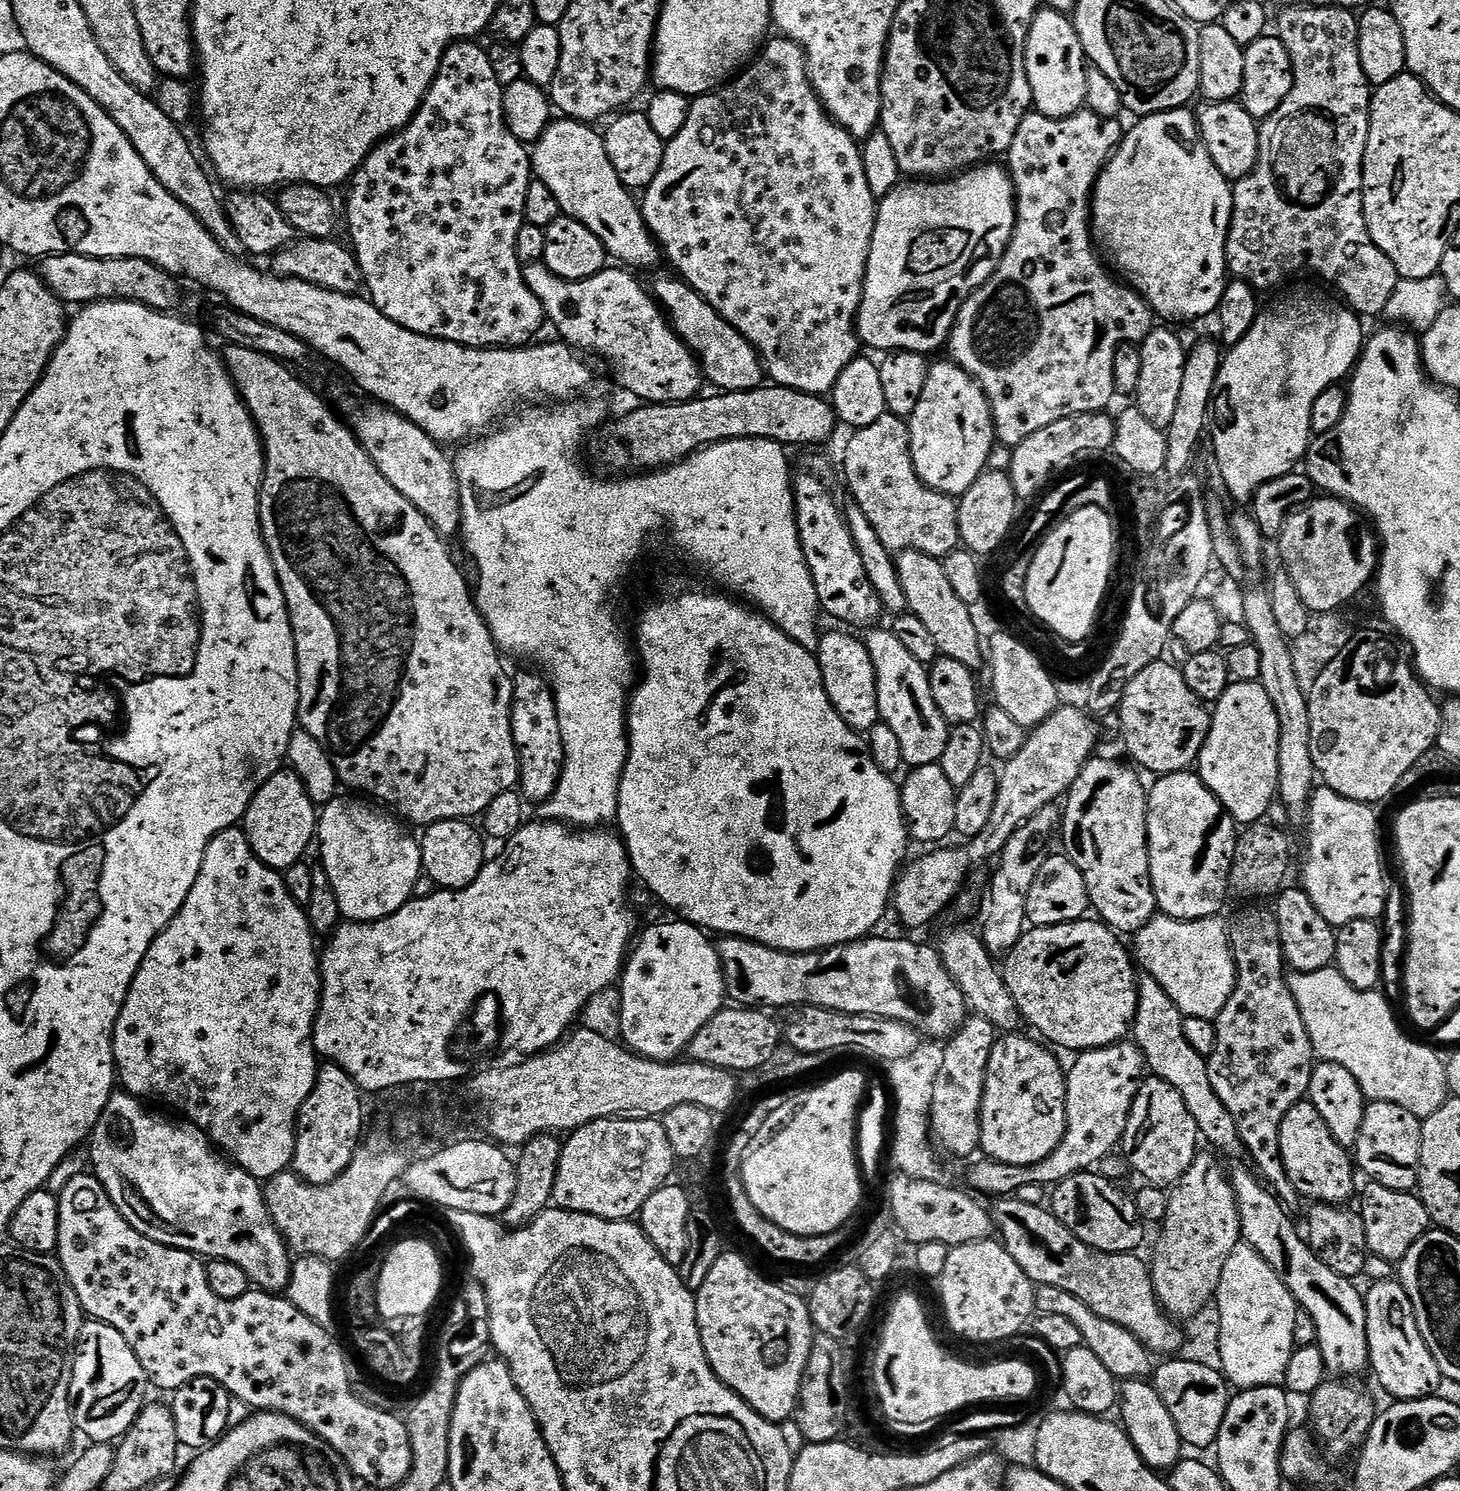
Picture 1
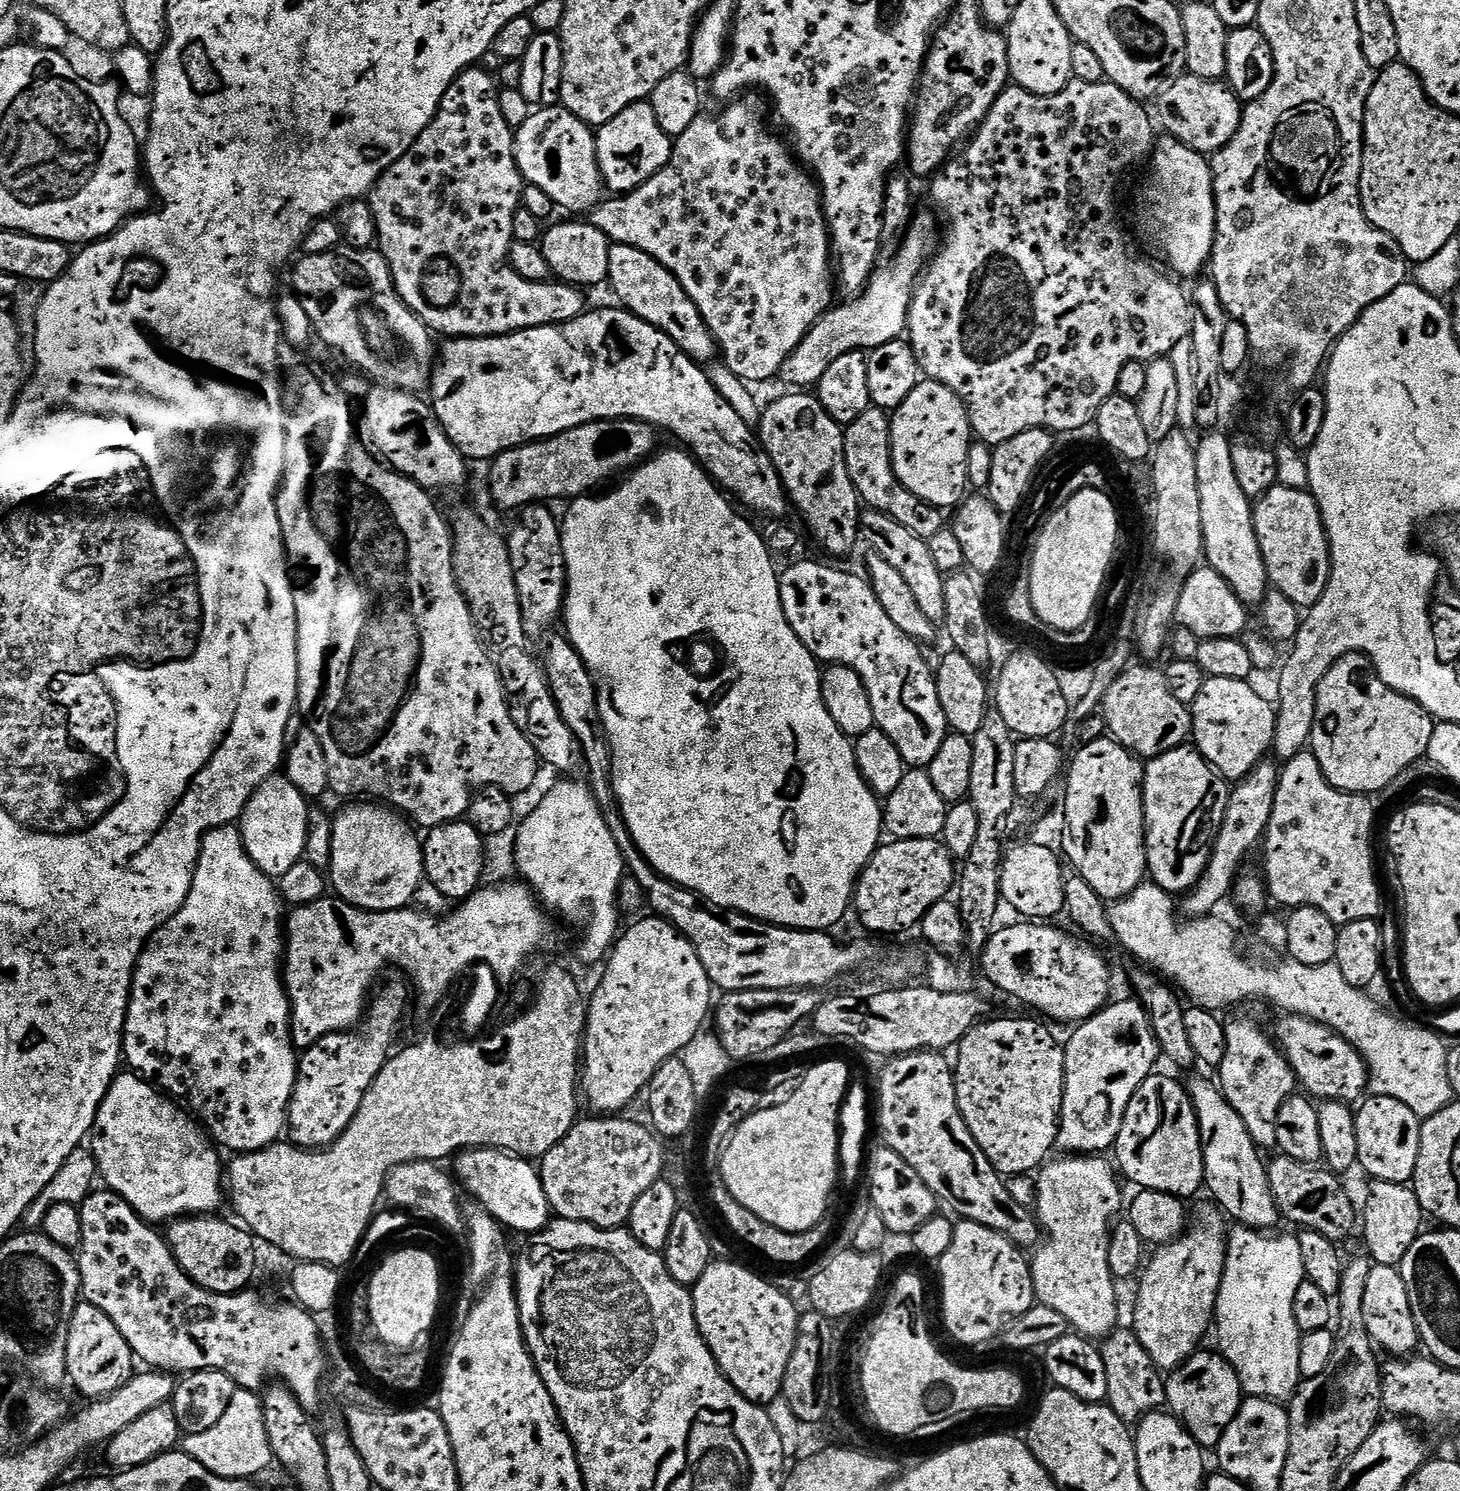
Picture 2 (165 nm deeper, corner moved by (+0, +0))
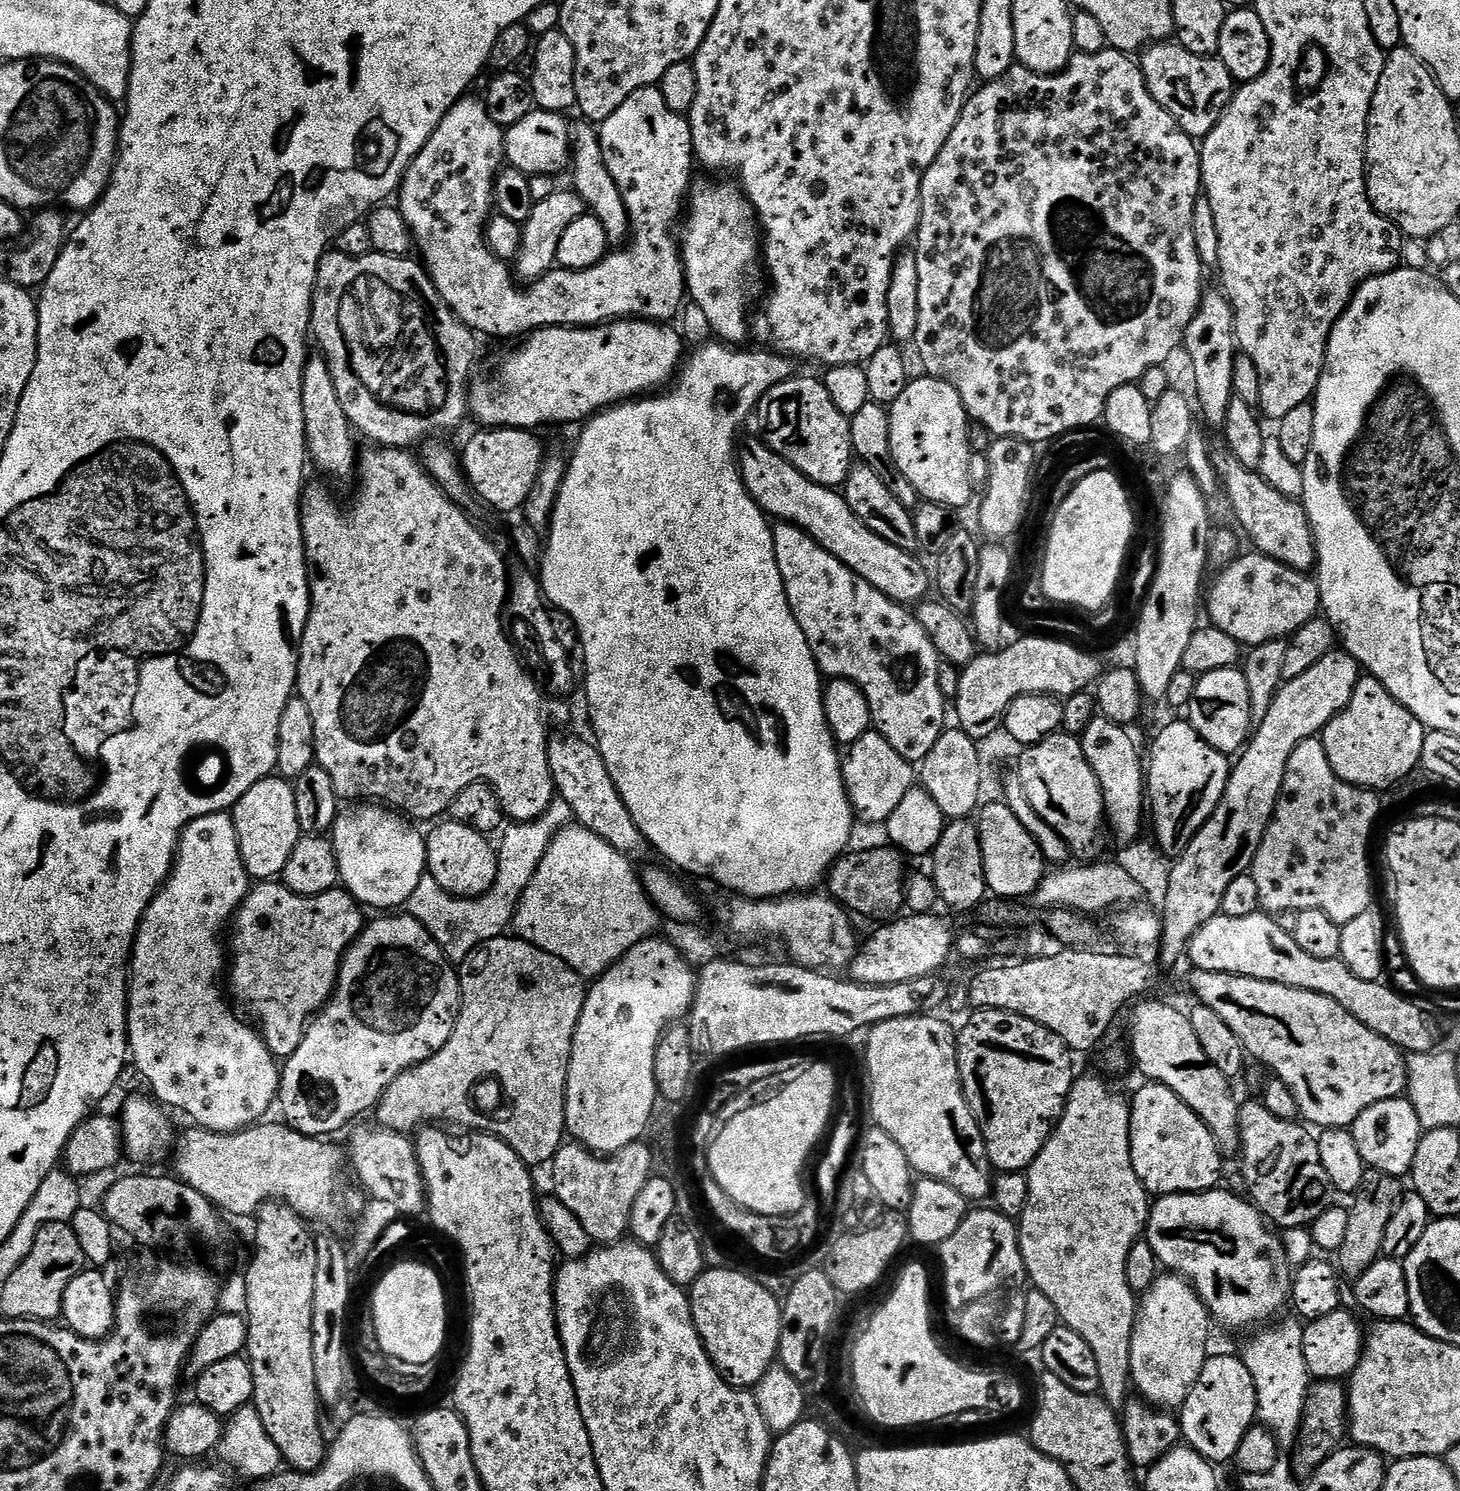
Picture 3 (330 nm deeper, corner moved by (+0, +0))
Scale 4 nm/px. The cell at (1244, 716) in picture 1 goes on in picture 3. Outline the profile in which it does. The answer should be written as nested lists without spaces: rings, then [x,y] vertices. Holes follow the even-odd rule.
[[[1239,667],[1227,668],[1226,670],[1214,670],[1210,674],[1199,677],[1194,690],[1194,698],[1188,703],[1186,709],[1186,719],[1188,723],[1198,730],[1198,734],[1214,750],[1225,754],[1236,754],[1247,745],[1253,731],[1254,721],[1250,710],[1250,686],[1246,686],[1246,678]]]

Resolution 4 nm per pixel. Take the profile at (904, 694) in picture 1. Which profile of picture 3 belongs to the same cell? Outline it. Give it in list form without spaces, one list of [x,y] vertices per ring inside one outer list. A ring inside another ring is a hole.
[[[780,522],[773,527],[772,537],[790,610],[810,642],[821,673],[858,685],[870,702],[875,731],[882,733],[902,758],[924,760],[946,727],[946,701],[938,686],[942,661],[934,642],[926,638],[926,630],[905,605],[886,598],[866,578],[858,578],[801,528]]]

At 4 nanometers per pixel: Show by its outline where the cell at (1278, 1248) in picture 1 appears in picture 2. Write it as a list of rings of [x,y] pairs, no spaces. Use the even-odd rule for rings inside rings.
[[[1196,1080],[1193,1084],[1187,1085],[1188,1095],[1192,1098],[1192,1109],[1196,1112],[1196,1121],[1200,1131],[1200,1145],[1204,1148],[1204,1182],[1206,1192],[1209,1192],[1211,1199],[1215,1201],[1225,1217],[1236,1219],[1237,1225],[1257,1230],[1272,1230],[1276,1223],[1281,1223],[1282,1217],[1278,1206],[1274,1202],[1274,1194],[1270,1190],[1268,1181],[1268,1170],[1265,1161],[1260,1161],[1261,1149],[1257,1148],[1255,1142],[1250,1138],[1246,1130],[1246,1122],[1238,1118],[1234,1106],[1226,1102],[1226,1098],[1220,1092],[1215,1083],[1208,1080]]]

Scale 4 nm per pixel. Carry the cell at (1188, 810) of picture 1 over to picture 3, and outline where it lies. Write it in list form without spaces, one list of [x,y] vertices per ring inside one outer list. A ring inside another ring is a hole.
[[[1180,718],[1174,721],[1157,734],[1156,741],[1152,744],[1152,753],[1149,756],[1147,753],[1146,756],[1146,800],[1150,805],[1150,824],[1156,827],[1155,843],[1165,857],[1179,858],[1186,846],[1190,846],[1194,834],[1198,834],[1198,830],[1202,830],[1210,814],[1214,814],[1226,790],[1229,771],[1229,757],[1206,743],[1187,719]]]

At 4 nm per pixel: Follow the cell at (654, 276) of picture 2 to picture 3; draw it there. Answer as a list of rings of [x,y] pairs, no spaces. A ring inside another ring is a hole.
[[[580,122],[571,129],[571,187],[584,200],[585,209],[602,222],[602,230],[606,230],[609,245],[620,246],[631,237],[632,227],[626,210],[626,202],[622,202],[622,194],[610,170],[606,170],[606,162],[602,158],[599,131],[591,123]]]

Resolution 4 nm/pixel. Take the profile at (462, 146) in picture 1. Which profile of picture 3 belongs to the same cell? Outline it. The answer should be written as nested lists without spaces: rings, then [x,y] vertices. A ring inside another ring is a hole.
[[[653,86],[650,88],[640,88],[634,94],[630,94],[630,98],[626,98],[626,102],[622,102],[622,106],[618,106],[618,110],[614,110],[614,114],[610,114],[610,118],[603,120],[598,126],[598,131],[600,134],[600,145],[602,146],[602,158],[606,162],[606,170],[610,170],[610,175],[614,177],[614,183],[618,185],[618,190],[622,194],[622,202],[626,202],[626,210],[630,218],[630,226],[632,227],[631,237],[619,250],[609,251],[604,259],[589,268],[572,272],[569,268],[553,267],[541,280],[529,283],[527,287],[525,287],[528,288],[525,292],[520,288],[516,288],[517,281],[514,279],[513,269],[509,267],[505,261],[499,260],[498,257],[488,249],[488,238],[486,235],[488,231],[488,221],[491,220],[494,215],[492,191],[496,185],[496,176],[499,174],[500,169],[505,167],[506,159],[504,150],[505,129],[501,128],[498,122],[494,122],[494,118],[490,118],[488,108],[484,104],[483,99],[476,97],[475,100],[472,94],[468,94],[457,100],[456,105],[444,115],[442,122],[438,122],[438,126],[434,130],[434,134],[430,134],[426,146],[422,146],[422,150],[410,162],[410,166],[406,171],[404,171],[404,178],[401,180],[398,189],[398,197],[400,196],[398,207],[402,218],[406,222],[406,226],[412,231],[415,251],[417,253],[420,251],[421,257],[419,256],[419,259],[422,261],[428,277],[434,282],[438,294],[452,307],[452,313],[456,315],[467,328],[471,328],[473,333],[479,334],[481,337],[483,337],[482,335],[521,335],[520,337],[523,337],[525,334],[535,332],[538,328],[595,328],[598,324],[610,324],[613,320],[672,322],[672,319],[675,321],[677,317],[681,315],[682,309],[686,304],[688,279],[684,276],[684,257],[680,255],[678,225],[681,223],[682,213],[686,208],[686,197],[689,195],[694,183],[694,175],[692,176],[692,164],[694,168],[692,128],[681,113],[670,110],[670,106],[666,106],[666,98],[662,98],[659,87]]]

